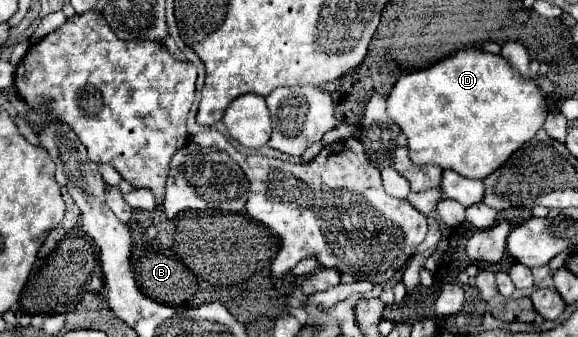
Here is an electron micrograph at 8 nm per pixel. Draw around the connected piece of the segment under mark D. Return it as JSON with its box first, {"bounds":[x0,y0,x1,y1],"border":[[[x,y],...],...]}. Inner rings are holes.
{"bounds":[388,49,546,179],"border":[[[462,49],[426,69],[400,77],[388,97],[388,115],[400,125],[402,133],[406,133],[410,159],[414,163],[432,163],[470,179],[484,179],[544,125],[546,101],[540,87],[534,81],[524,79],[502,55]]]}

